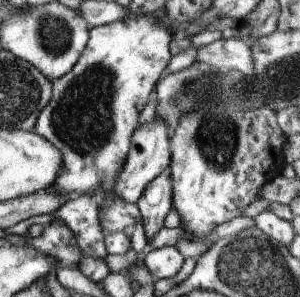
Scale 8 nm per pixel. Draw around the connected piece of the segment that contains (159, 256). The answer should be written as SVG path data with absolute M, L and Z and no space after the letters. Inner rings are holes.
M165 246L146 252L143 260L155 281L177 275L183 261L183 255L175 246Z

